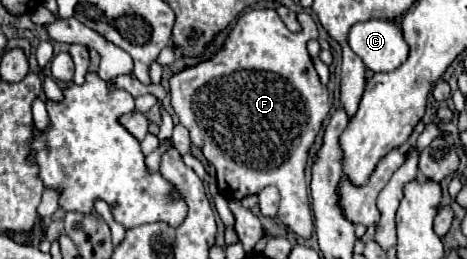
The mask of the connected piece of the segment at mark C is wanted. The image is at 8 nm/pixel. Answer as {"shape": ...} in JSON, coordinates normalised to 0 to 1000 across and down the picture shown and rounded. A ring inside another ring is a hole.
{"shape":[[[788,73],[762,89],[745,127],[749,189],[792,274],[844,274],[874,228],[874,166],[852,89]]]}

